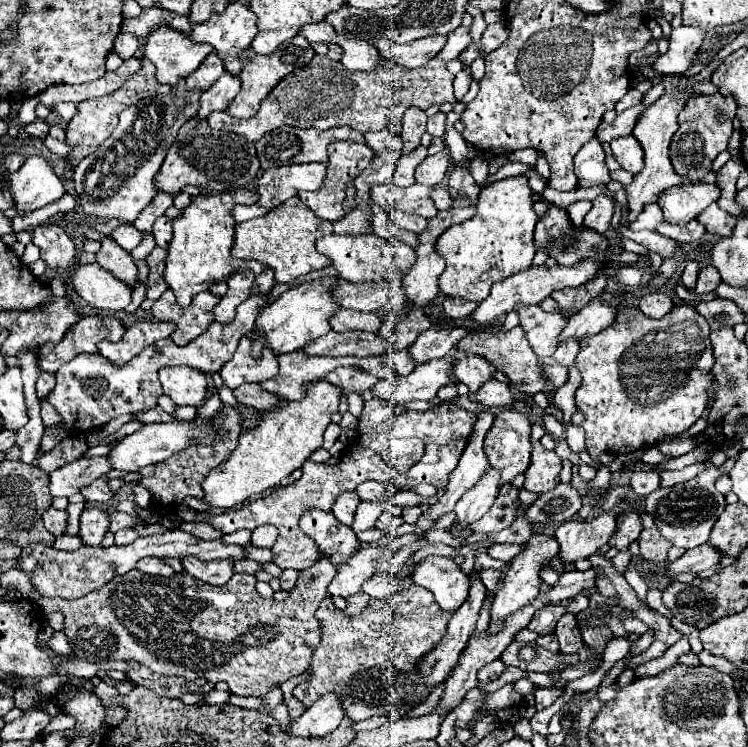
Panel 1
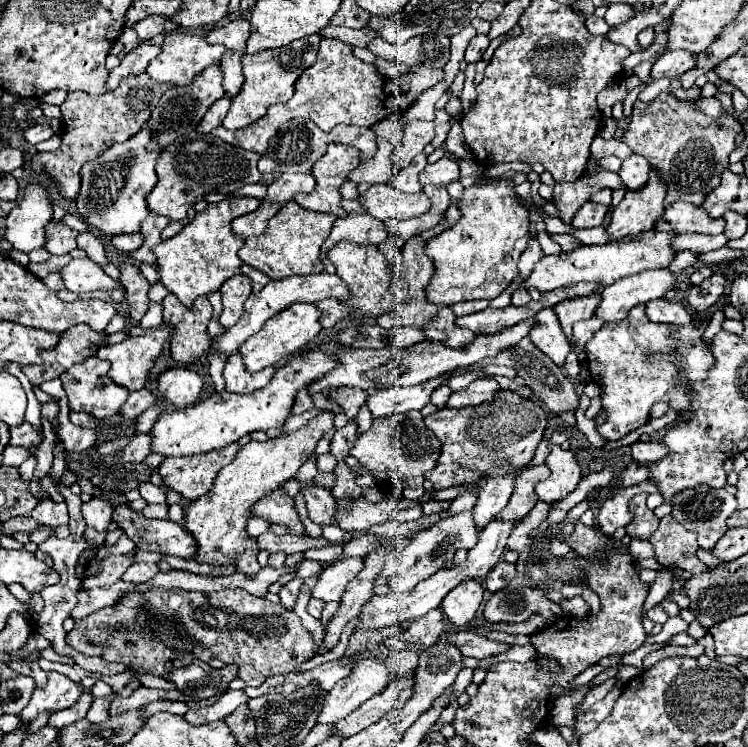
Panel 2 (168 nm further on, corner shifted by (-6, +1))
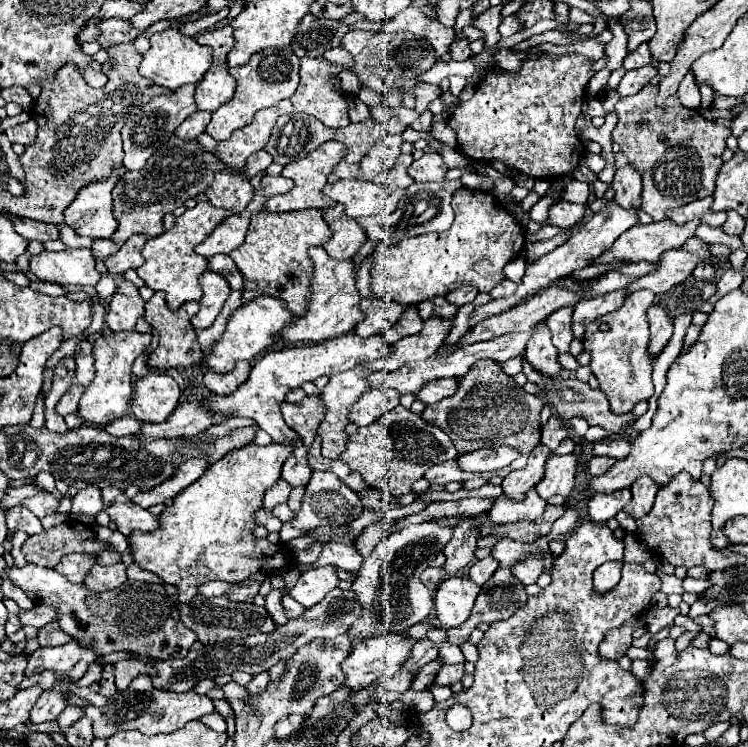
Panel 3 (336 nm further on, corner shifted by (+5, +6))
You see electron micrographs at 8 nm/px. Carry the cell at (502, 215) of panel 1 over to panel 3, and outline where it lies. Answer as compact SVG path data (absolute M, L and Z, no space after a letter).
M459 189L451 205L455 221L449 231L403 239L397 245L377 245L369 255L375 261L371 267L373 295L401 305L417 305L429 297L447 295L459 285L475 285L481 293L489 293L503 279L505 263L515 259L525 245L525 229L495 195L479 189Z

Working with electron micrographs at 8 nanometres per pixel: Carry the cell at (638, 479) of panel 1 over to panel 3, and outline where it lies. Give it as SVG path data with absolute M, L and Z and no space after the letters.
M593 457L589 461L589 473L603 475L609 471L609 467L613 467L613 463L615 463L615 459L611 459L611 457Z

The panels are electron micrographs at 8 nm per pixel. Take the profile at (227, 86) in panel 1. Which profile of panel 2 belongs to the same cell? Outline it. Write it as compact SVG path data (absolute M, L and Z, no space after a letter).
M222 96L220 100L216 100L216 102L210 106L210 110L206 112L206 116L202 118L202 122L198 124L196 130L202 132L202 134L208 134L210 130L222 126L222 120L224 120L224 116L226 116L230 104L232 104L232 96Z

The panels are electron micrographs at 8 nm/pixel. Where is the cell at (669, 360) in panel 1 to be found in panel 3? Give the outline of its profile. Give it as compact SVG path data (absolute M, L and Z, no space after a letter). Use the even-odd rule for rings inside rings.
M645 289L635 291L625 299L621 309L611 311L585 327L583 347L585 351L591 353L589 365L599 381L599 389L605 391L609 397L611 411L617 415L631 413L639 401L651 399L653 395L653 381L651 381L653 359L647 355L647 345L649 345L647 307L651 303L653 303L651 291ZM601 325L605 325L607 329L601 329Z

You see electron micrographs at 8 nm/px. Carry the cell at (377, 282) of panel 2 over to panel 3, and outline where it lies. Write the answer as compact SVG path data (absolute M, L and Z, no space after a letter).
M311 247L309 257L313 261L313 279L309 279L309 301L307 301L305 315L293 317L289 327L283 327L281 335L273 337L277 343L285 343L285 341L289 341L291 345L323 343L327 339L353 331L355 325L365 319L365 315L359 309L361 297L359 297L359 291L355 289L353 261L331 259L323 247Z

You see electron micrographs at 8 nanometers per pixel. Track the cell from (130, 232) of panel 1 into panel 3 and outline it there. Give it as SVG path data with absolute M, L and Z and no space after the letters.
M95 239L93 245L91 245L91 251L93 251L95 261L103 261L103 259L111 257L117 249L119 249L119 245L113 243L111 239Z

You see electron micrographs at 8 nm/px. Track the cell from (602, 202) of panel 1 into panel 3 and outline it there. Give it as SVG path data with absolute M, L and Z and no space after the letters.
M559 201L549 209L545 225L555 225L559 229L567 229L567 227L573 227L577 221L581 221L583 215L585 215L585 205Z

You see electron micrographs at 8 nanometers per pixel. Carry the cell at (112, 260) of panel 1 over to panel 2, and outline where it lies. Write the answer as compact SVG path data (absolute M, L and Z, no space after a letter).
M122 262L118 268L120 268L120 284L126 288L128 318L132 320L132 324L138 324L138 320L148 310L150 282L142 276L140 268L136 268L132 262Z

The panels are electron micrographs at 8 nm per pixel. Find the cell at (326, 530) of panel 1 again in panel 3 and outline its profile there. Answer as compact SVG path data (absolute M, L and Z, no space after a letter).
M345 333L341 337L333 337L325 343L315 343L315 345L303 345L303 347L285 347L279 351L271 351L265 357L261 357L253 369L249 379L233 393L227 397L221 395L209 395L209 399L205 399L209 405L207 409L213 413L223 413L227 417L249 417L253 419L265 433L271 435L273 443L285 443L289 447L293 447L291 457L285 461L283 465L283 479L287 479L287 483L291 487L297 485L307 485L309 477L311 477L311 469L307 465L307 447L303 445L303 439L291 431L283 417L281 417L281 403L285 401L285 395L295 389L301 387L305 381L315 381L317 377L331 377L335 373L353 369L355 365L367 363L367 361L375 361L375 359L383 359L387 357L391 351L391 345L385 343L385 339L381 335L373 335L373 337L359 337L357 333Z

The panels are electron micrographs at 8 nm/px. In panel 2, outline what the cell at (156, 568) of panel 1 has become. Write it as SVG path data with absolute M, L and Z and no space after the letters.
M136 562L136 564L132 564L132 566L124 572L122 580L124 580L124 582L134 582L134 584L140 584L140 582L148 582L148 580L152 580L158 572L160 572L160 568L158 568L156 564Z

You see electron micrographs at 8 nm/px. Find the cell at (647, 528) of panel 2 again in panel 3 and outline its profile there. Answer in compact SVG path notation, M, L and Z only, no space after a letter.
M641 475L641 479L637 479L637 481L631 485L633 499L631 499L631 503L625 507L625 511L627 511L629 515L633 515L635 519L647 515L649 509L653 507L653 501L655 501L657 491L659 491L657 483L653 483L653 479Z

